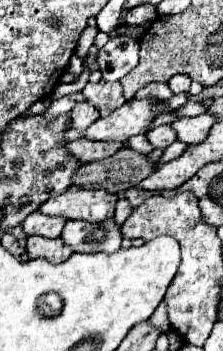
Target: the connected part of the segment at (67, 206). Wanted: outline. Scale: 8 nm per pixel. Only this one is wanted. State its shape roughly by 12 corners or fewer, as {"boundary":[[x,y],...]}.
{"boundary":[[71,186],[39,212],[103,222],[115,216],[119,196]]}

